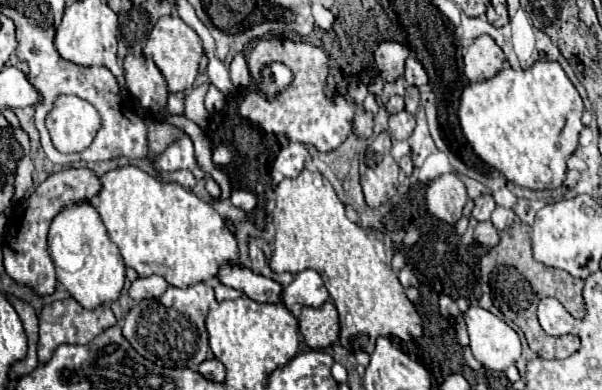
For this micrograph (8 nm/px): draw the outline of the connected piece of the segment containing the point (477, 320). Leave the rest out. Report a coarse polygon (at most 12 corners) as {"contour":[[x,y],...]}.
{"contour":[[476,305],[466,311],[470,349],[486,369],[520,359],[520,337]]}

